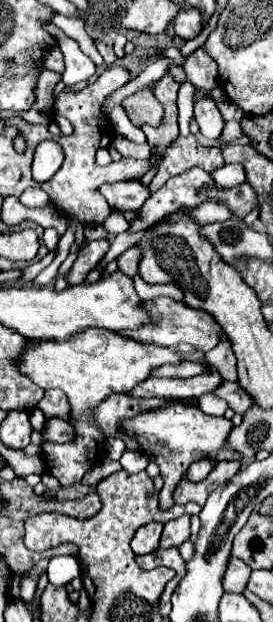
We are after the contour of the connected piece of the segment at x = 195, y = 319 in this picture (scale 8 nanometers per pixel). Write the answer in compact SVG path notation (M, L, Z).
M154 298L154 300L146 300L142 302L144 304L144 310L148 312L150 316L150 322L136 328L136 330L120 330L118 334L124 336L124 338L132 338L136 342L142 342L142 344L154 344L154 346L164 346L164 348L174 348L178 346L180 342L186 342L186 344L192 344L194 348L202 350L202 352L208 352L212 350L218 342L220 342L220 326L216 324L216 320L204 312L204 310L194 310L182 302L176 302L172 298Z

